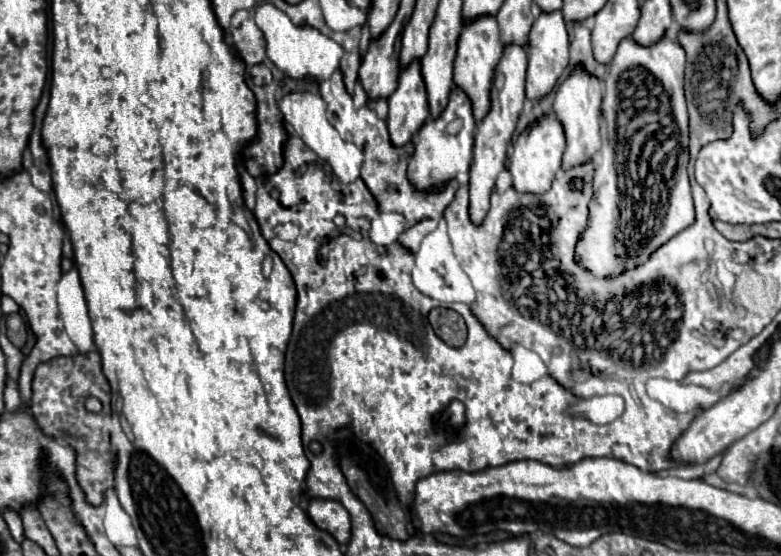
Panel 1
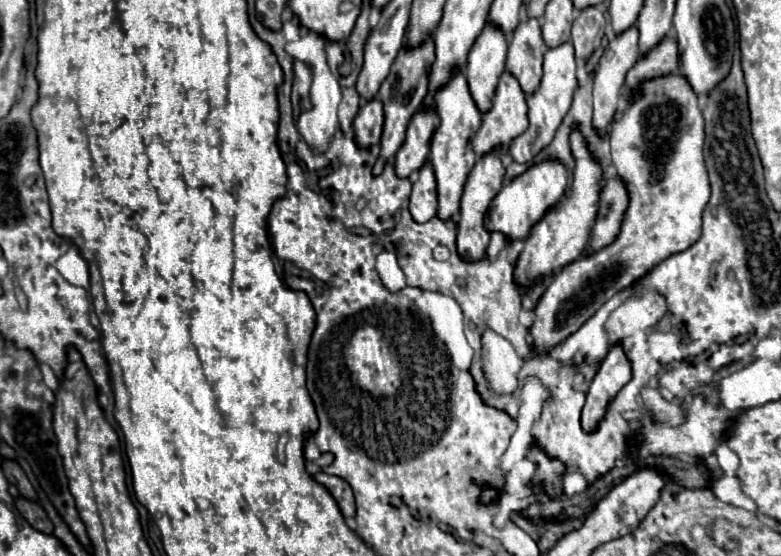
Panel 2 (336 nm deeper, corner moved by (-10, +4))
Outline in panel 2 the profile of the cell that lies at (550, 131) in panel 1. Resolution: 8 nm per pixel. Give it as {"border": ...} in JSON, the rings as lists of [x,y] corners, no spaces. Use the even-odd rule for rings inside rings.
{"border":[[[546,159],[544,163],[532,165],[522,175],[504,183],[500,193],[492,199],[490,209],[488,209],[488,217],[486,217],[488,219],[486,229],[500,231],[510,241],[518,241],[518,239],[526,237],[528,229],[536,221],[540,221],[540,217],[544,215],[544,209],[550,209],[552,205],[556,205],[556,201],[560,201],[560,197],[564,197],[568,177],[570,177],[568,167],[558,159]]]}

